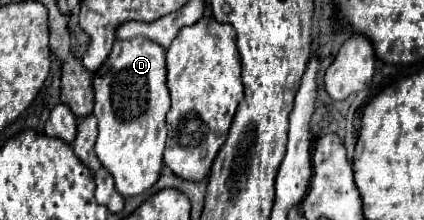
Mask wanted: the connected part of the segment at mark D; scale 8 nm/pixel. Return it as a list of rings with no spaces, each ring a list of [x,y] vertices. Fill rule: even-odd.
[[[148,37],[114,41],[108,59],[94,73],[94,115],[98,119],[94,153],[114,177],[116,189],[124,197],[144,193],[160,177],[168,135],[166,115],[170,111],[164,53],[166,51]]]

